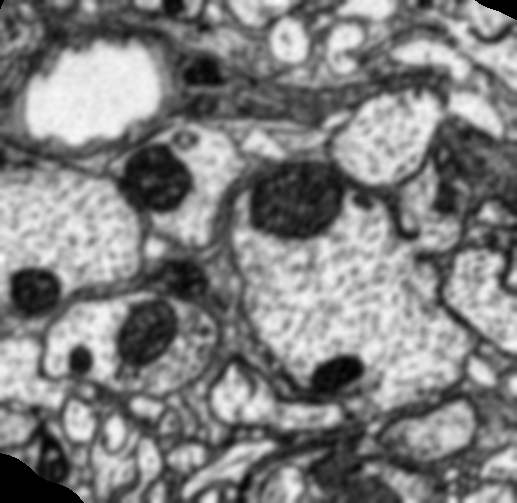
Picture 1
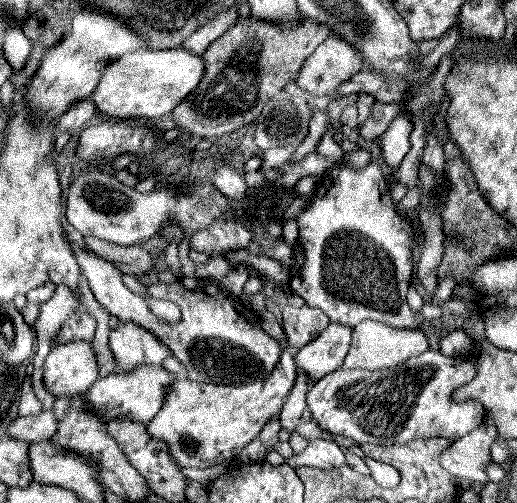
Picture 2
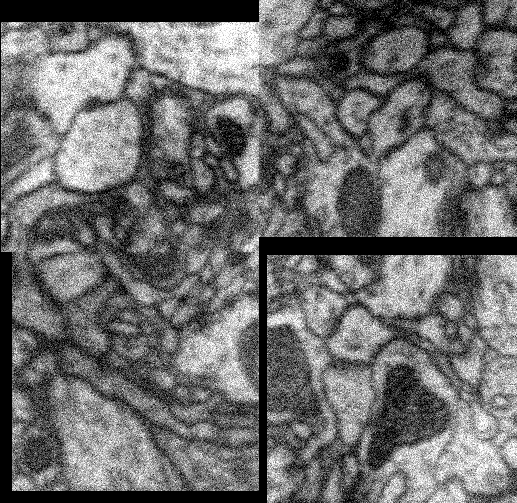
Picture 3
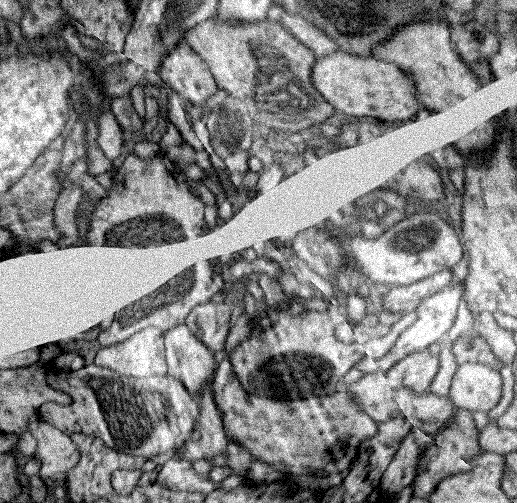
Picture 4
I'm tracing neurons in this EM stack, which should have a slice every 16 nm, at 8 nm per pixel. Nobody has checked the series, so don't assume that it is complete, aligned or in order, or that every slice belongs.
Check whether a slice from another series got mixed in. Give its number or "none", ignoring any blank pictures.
1

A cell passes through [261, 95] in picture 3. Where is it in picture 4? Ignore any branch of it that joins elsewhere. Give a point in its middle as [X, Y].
[405, 299]

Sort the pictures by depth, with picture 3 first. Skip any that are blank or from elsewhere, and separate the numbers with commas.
3, 4, 2

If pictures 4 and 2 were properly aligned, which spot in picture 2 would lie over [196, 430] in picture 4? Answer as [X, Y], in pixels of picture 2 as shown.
[307, 412]

